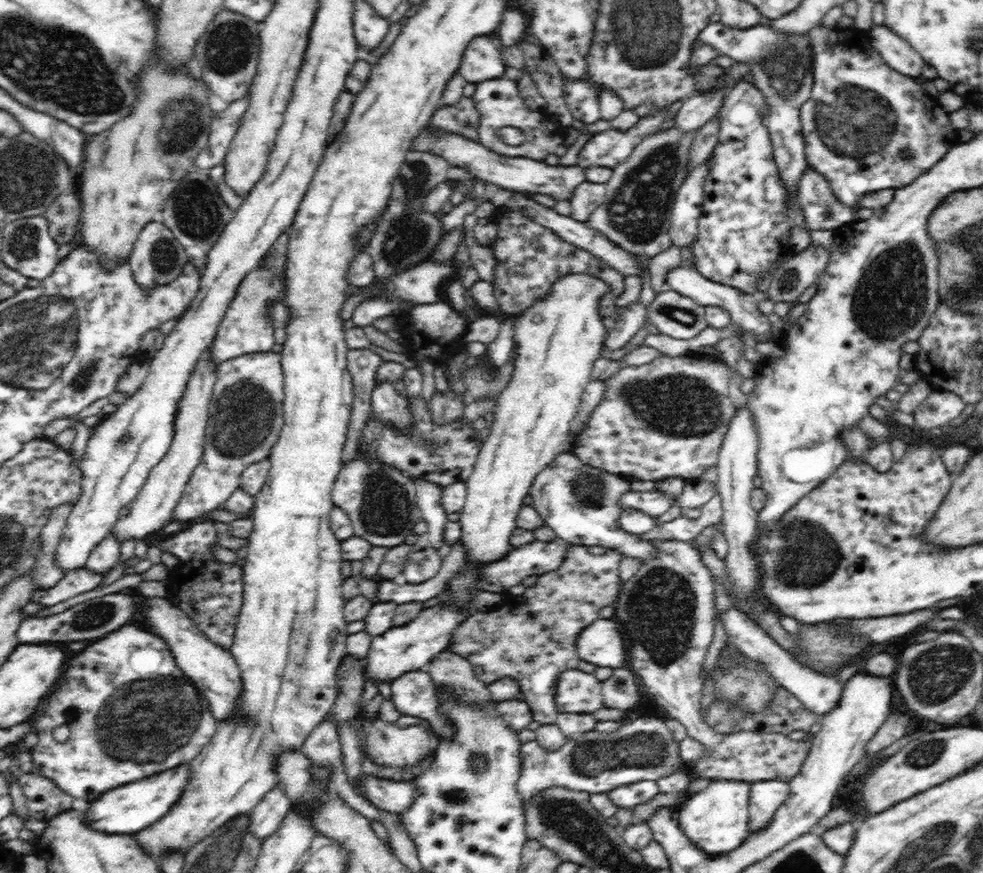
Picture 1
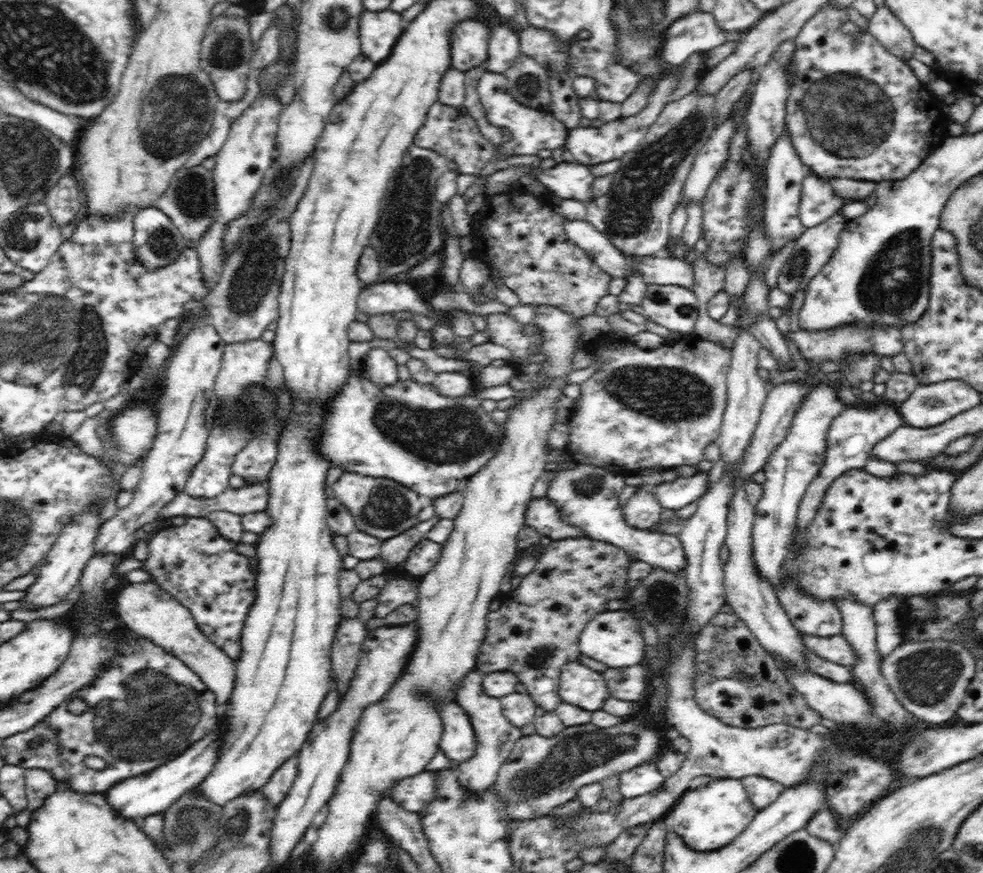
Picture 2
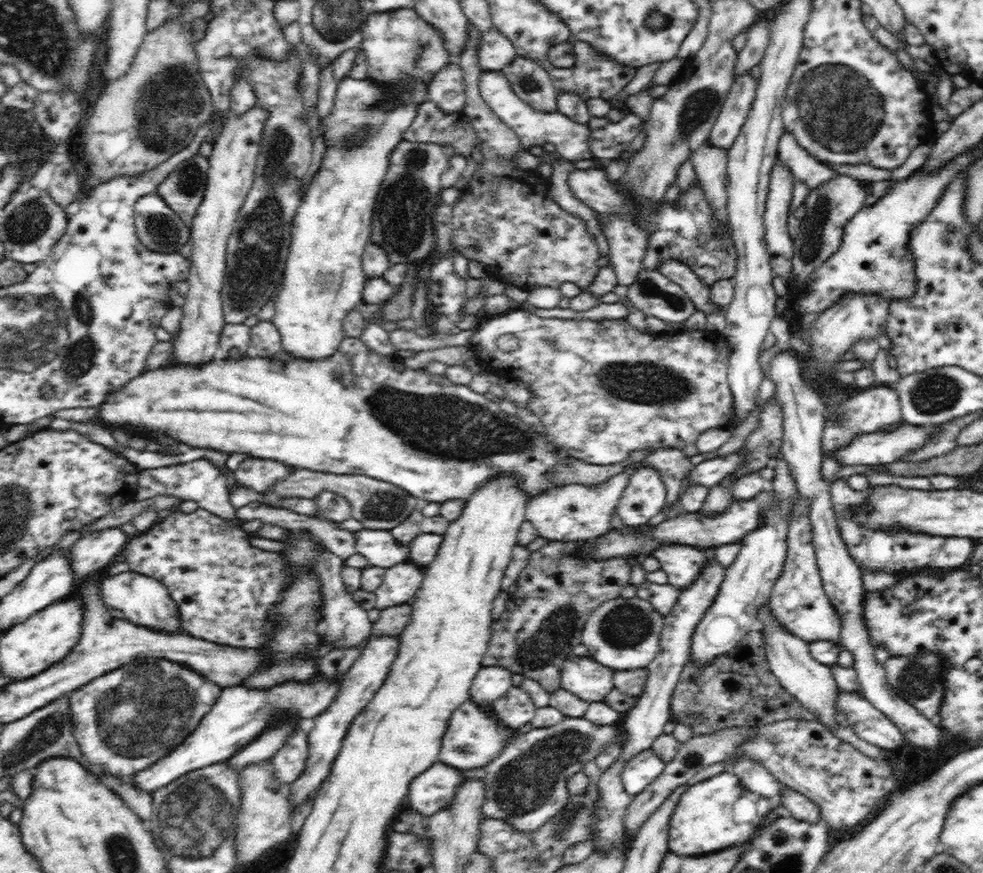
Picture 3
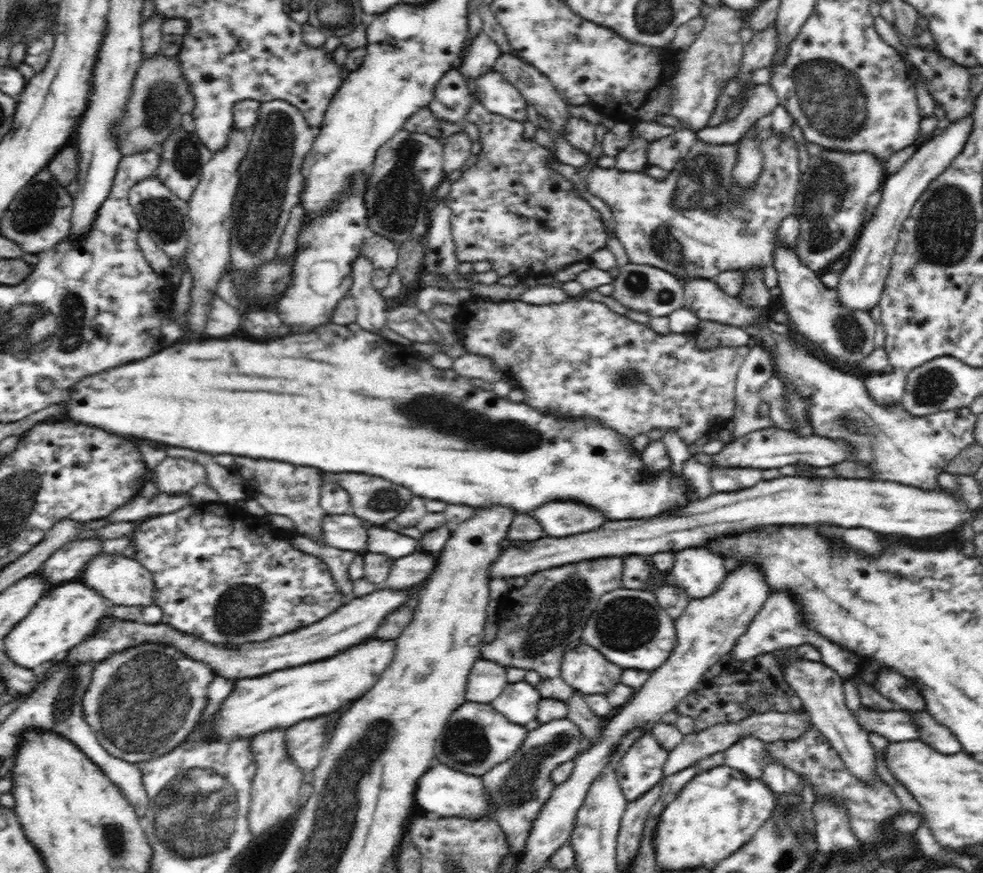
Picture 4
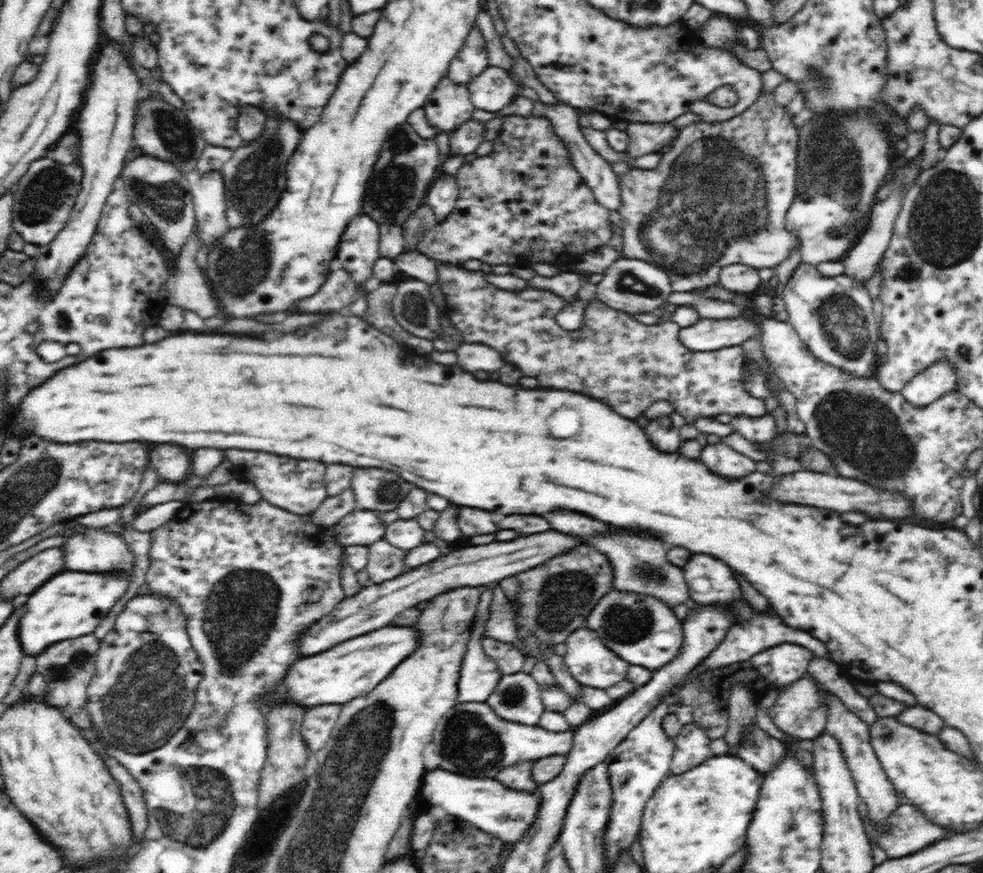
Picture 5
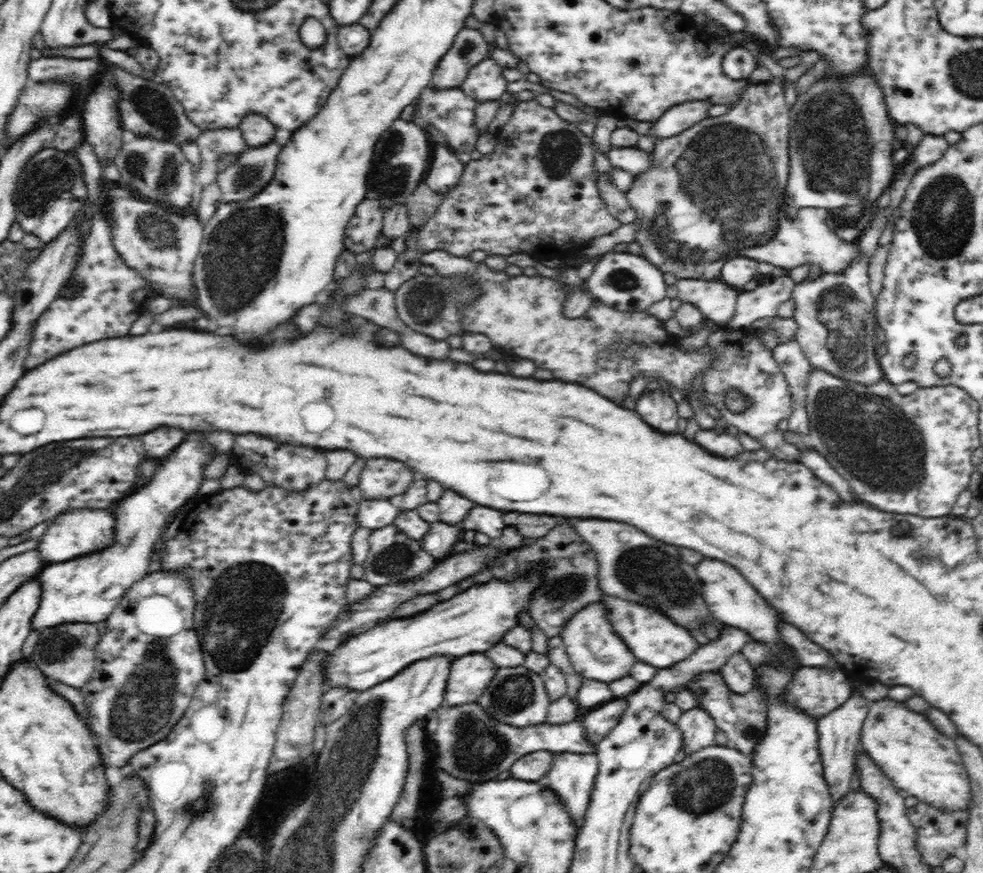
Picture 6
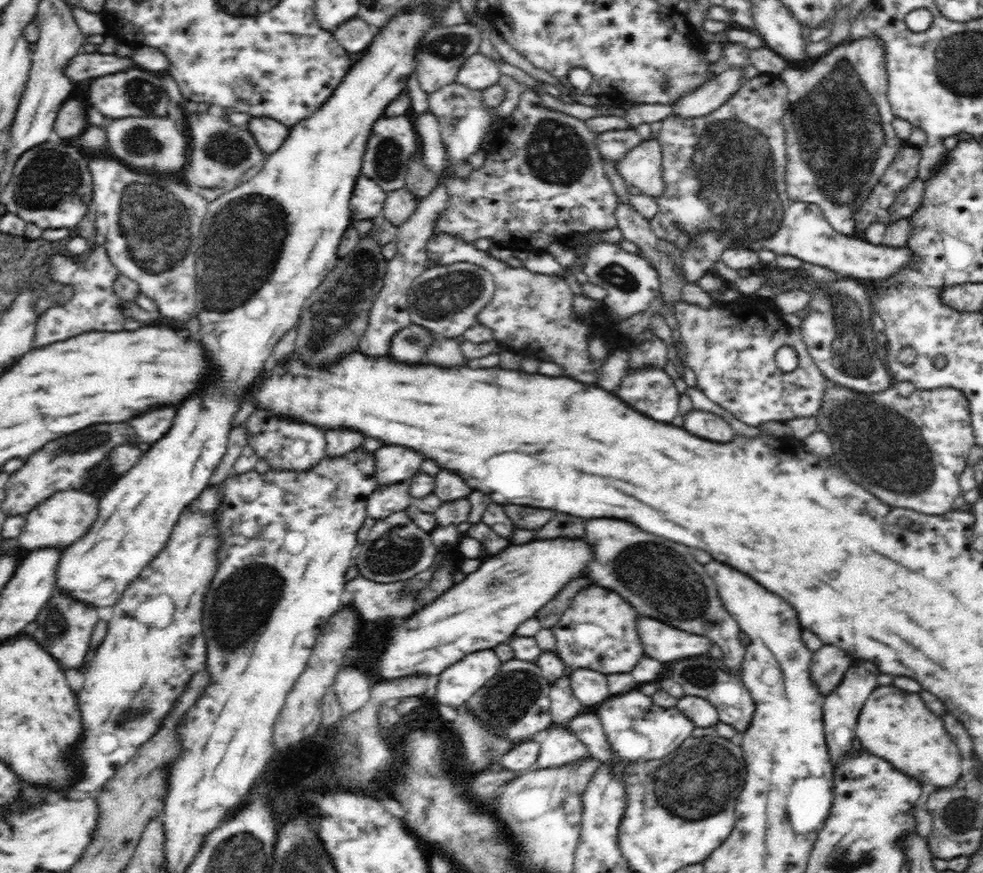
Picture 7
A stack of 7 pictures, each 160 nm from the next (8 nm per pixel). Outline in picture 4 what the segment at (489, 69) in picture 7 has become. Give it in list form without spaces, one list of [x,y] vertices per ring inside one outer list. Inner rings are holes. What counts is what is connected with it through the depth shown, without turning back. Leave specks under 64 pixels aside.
[[[490,71],[476,79],[473,96],[488,109],[510,120],[523,123],[529,118],[527,103],[516,87],[498,71]]]

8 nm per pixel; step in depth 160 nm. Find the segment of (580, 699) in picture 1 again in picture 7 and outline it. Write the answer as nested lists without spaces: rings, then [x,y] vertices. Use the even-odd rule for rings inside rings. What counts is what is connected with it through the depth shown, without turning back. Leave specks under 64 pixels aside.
[[[599,584],[584,586],[561,614],[551,630],[557,643],[558,656],[568,670],[590,669],[604,675],[623,674],[632,670],[644,656],[640,636],[636,632],[638,612],[616,591]]]

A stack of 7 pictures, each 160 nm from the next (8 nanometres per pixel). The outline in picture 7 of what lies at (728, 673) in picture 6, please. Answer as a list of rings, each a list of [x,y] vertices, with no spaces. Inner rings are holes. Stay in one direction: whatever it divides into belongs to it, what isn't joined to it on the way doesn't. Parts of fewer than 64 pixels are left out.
[[[610,518],[588,520],[586,540],[594,546],[594,558],[584,572],[586,578],[593,584],[616,591],[644,616],[652,616],[674,628],[708,637],[725,655],[725,668],[741,678],[746,652],[746,646],[739,639],[741,628],[724,610],[716,596],[718,590],[714,580],[708,578],[704,566],[694,560],[692,548],[646,534],[628,522],[616,522]]]

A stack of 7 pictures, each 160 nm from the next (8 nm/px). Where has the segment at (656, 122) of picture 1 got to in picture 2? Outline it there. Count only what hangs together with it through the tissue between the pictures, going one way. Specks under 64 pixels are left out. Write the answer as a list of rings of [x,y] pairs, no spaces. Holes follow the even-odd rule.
[[[678,70],[677,73],[660,79],[653,92],[648,95],[646,108],[636,116],[618,118],[604,123],[600,127],[576,127],[569,129],[564,148],[567,148],[570,154],[574,156],[575,162],[587,166],[621,159],[627,152],[631,152],[642,142],[648,128],[654,124],[654,120],[656,120],[657,116],[660,116],[664,106],[670,102],[670,94],[676,90],[680,74],[681,71]]]

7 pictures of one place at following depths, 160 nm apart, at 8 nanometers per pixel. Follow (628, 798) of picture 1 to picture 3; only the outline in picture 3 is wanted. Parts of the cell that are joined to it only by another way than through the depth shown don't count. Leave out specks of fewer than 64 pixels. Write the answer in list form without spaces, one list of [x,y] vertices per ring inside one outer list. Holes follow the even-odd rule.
[[[652,748],[630,758],[621,772],[626,792],[632,796],[640,794],[664,772],[666,762],[654,754]]]

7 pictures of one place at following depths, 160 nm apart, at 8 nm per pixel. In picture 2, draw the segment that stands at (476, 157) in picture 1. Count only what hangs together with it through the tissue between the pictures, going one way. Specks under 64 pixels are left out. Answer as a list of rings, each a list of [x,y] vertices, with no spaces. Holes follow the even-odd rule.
[[[563,161],[547,169],[532,168],[529,172],[540,184],[544,184],[547,191],[556,195],[558,200],[574,199],[584,204],[594,200],[592,187],[595,175],[587,165]]]

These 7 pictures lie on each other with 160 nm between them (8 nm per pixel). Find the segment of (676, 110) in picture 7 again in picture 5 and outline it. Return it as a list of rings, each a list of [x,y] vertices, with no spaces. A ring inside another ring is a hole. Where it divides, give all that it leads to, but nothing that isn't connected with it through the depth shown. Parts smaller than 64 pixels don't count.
[[[631,122],[625,133],[628,142],[624,151],[635,159],[644,154],[660,151],[666,145],[672,144],[678,136],[678,128],[671,122]]]

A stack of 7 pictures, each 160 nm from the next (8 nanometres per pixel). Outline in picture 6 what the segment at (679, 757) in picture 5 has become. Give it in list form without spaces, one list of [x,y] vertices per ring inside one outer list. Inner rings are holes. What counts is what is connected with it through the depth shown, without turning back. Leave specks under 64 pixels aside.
[[[696,707],[683,712],[676,725],[682,733],[684,754],[687,755],[710,747],[719,729],[706,710]]]

